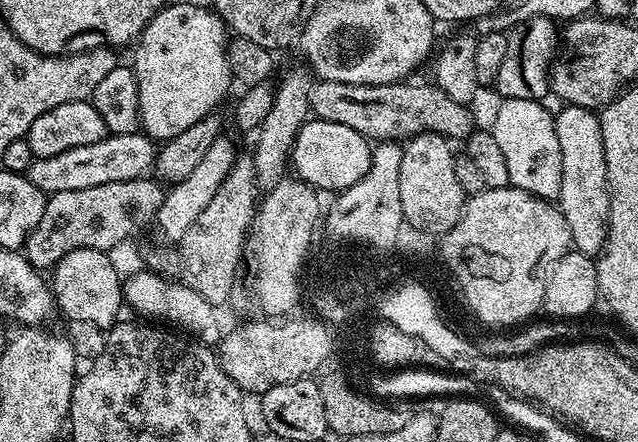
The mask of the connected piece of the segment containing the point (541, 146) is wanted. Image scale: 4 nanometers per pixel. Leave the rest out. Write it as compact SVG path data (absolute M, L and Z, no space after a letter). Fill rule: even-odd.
M502 99L493 116L491 131L495 142L503 149L507 161L509 183L519 190L527 190L541 200L556 201L563 186L563 154L559 154L559 138L555 135L554 113L548 112L539 100Z

